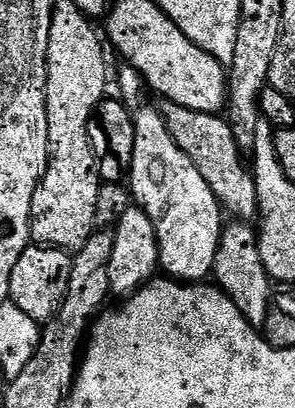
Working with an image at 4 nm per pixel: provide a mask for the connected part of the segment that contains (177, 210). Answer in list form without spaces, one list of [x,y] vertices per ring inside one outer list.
[[[155,105],[141,106],[132,111],[133,127],[135,128],[135,156],[133,167],[128,176],[131,185],[132,201],[155,224],[157,233],[157,257],[162,271],[166,270],[170,279],[186,284],[201,284],[213,274],[216,254],[220,251],[221,235],[223,231],[223,207],[217,197],[211,192],[207,180],[199,176],[199,168],[191,164],[187,152],[175,144],[171,132],[165,123],[165,117]]]

